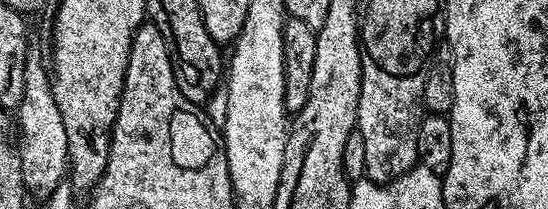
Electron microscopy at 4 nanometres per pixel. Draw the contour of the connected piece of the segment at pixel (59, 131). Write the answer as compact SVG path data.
M34 50L27 51L24 66L24 98L16 109L18 115L18 140L16 147L22 158L24 182L31 193L53 190L63 183L68 174L70 135L64 126L60 106L54 97L51 73L42 65Z

